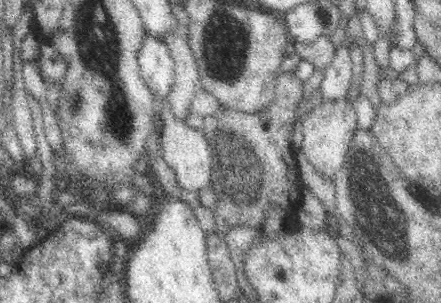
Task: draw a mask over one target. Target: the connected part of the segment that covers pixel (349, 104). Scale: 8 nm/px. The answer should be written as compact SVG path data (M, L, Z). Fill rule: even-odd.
M347 98L322 102L302 121L303 141L298 152L304 154L326 179L333 180L344 167L355 131L359 127L353 102L354 100Z

